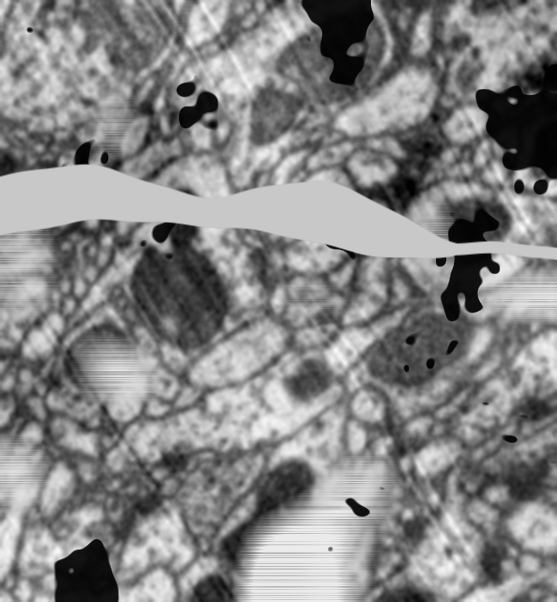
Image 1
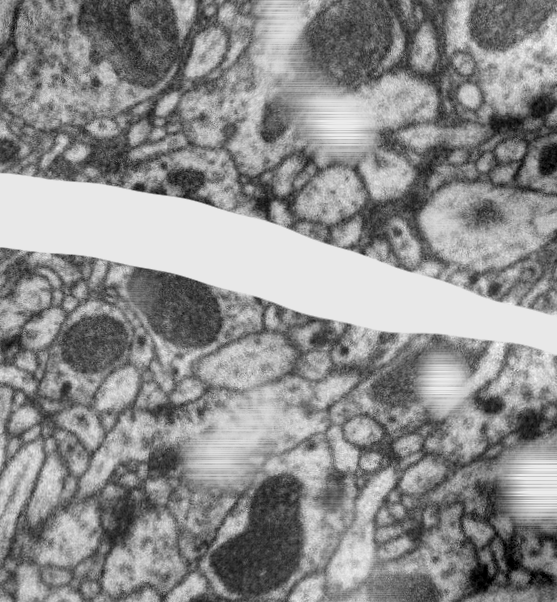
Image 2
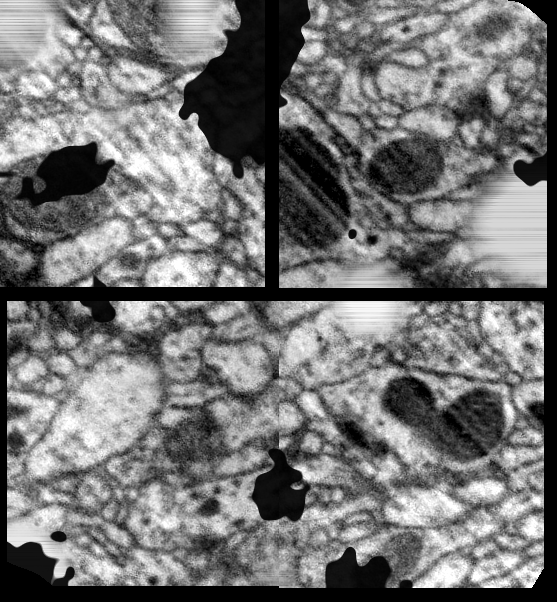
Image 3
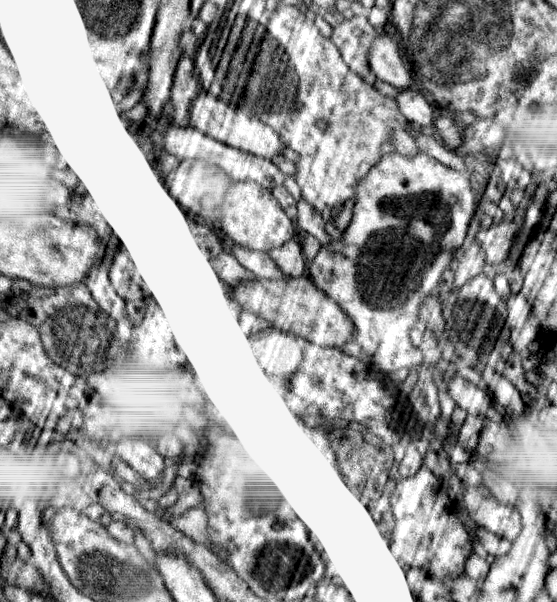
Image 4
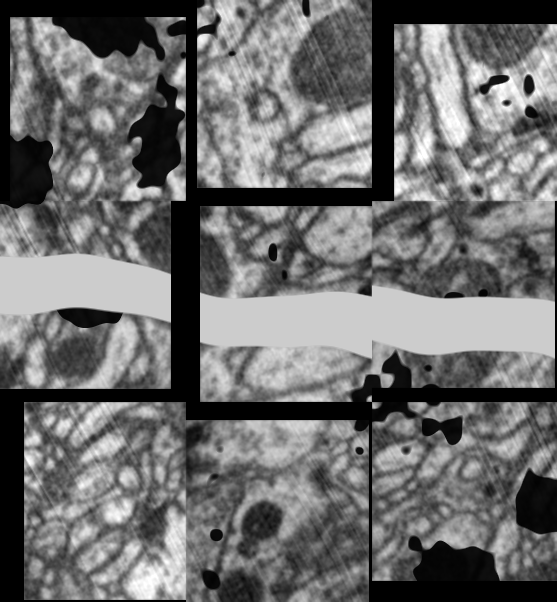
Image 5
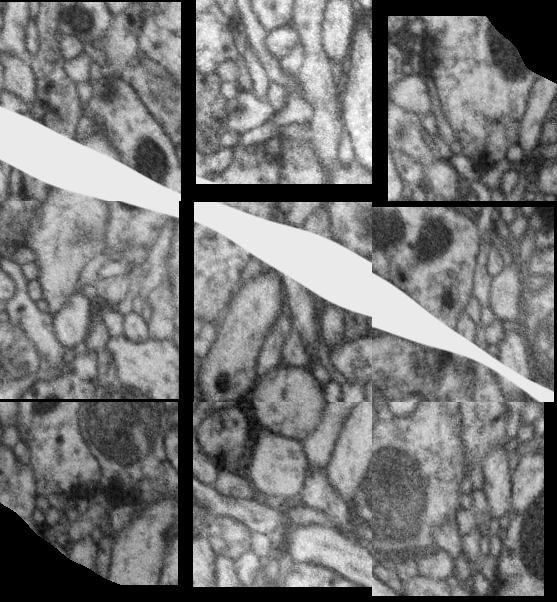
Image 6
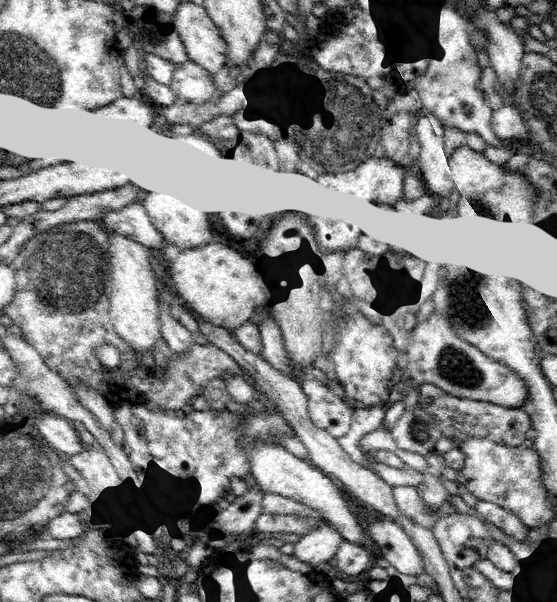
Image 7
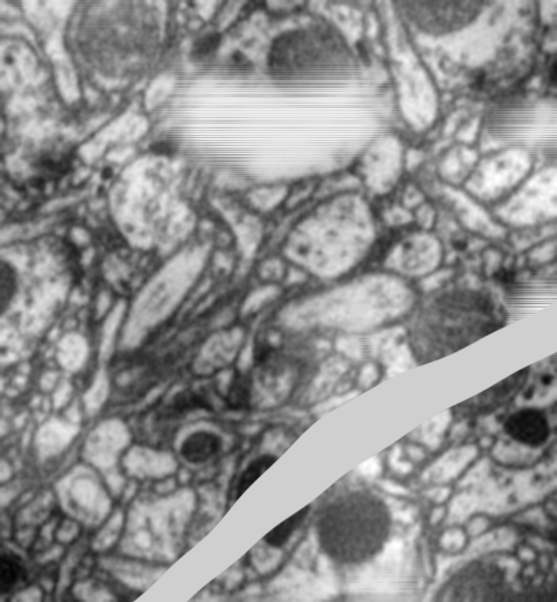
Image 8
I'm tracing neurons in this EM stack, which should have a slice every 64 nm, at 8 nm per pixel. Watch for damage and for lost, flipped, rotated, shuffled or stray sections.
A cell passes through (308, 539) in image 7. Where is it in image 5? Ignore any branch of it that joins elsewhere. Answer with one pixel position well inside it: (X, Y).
(33, 370)

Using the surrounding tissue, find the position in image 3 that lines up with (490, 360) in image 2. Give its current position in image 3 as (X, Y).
(179, 476)

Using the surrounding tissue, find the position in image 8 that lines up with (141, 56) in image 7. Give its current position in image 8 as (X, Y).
(480, 110)

